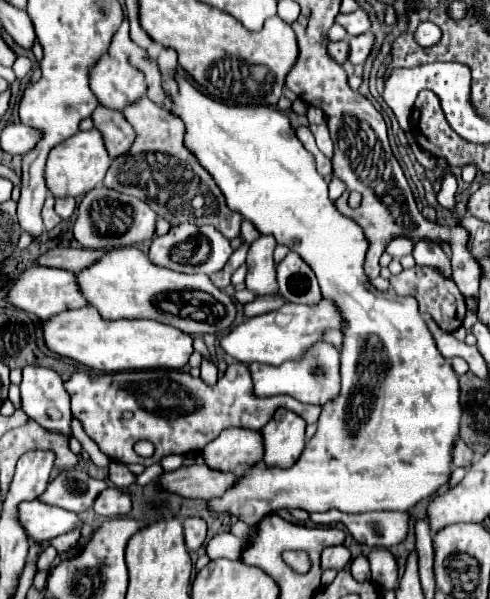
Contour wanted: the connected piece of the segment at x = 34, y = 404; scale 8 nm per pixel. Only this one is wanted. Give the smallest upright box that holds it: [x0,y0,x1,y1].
[20,365,70,433]

